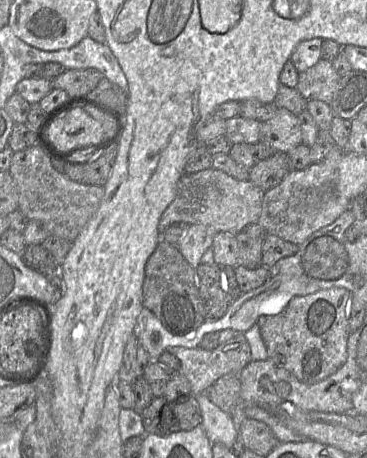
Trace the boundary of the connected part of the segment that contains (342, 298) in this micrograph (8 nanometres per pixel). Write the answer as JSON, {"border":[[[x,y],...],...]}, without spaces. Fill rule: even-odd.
{"border":[[[342,287],[295,295],[279,312],[259,315],[256,324],[270,359],[299,381],[317,383],[337,371],[347,359],[350,292]]]}

